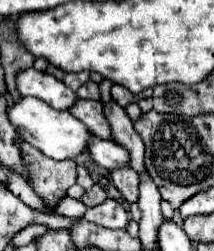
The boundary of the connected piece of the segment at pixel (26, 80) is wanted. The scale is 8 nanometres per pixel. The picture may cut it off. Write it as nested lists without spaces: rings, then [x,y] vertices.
[[[36,69],[20,71],[16,77],[16,83],[18,83],[18,91],[24,97],[42,99],[50,107],[60,111],[68,111],[78,101],[78,95],[72,89],[68,89],[62,81]]]

